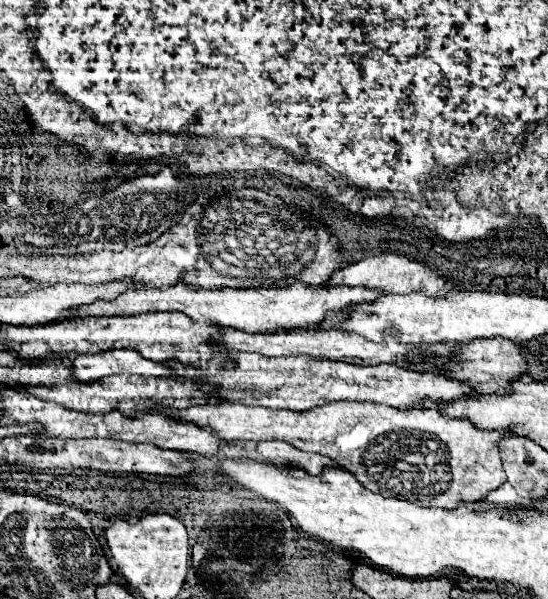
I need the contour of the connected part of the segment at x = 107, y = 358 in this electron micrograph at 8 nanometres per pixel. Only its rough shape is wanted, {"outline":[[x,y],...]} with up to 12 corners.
{"outline":[[101,351],[71,361],[73,379],[115,373],[167,377],[169,371],[135,351]]}

